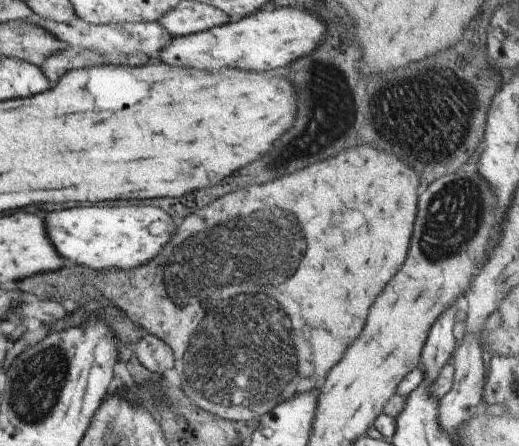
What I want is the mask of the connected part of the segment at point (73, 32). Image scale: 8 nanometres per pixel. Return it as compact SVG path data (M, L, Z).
M39 16L30 17L27 21L41 25L47 32L55 35L60 41L67 43L74 49L94 49L107 52L121 53L143 53L146 54L153 63L159 63L160 52L169 46L175 36L168 33L157 21L125 23L125 24L104 24L96 25L85 22L75 17L69 23L58 23Z

